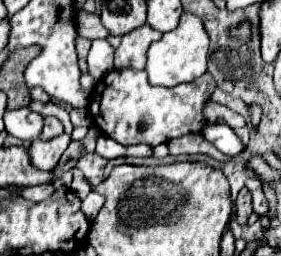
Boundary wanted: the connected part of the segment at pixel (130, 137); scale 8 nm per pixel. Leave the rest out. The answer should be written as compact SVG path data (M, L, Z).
M112 70L104 76L92 90L90 98L90 114L94 118L94 124L98 130L122 146L132 144L166 144L172 138L180 138L184 134L202 134L202 130L208 126L208 120L204 118L204 104L212 98L212 92L216 88L214 78L206 72L198 78L198 82L192 84L180 84L176 88L160 88L150 86L146 70Z

